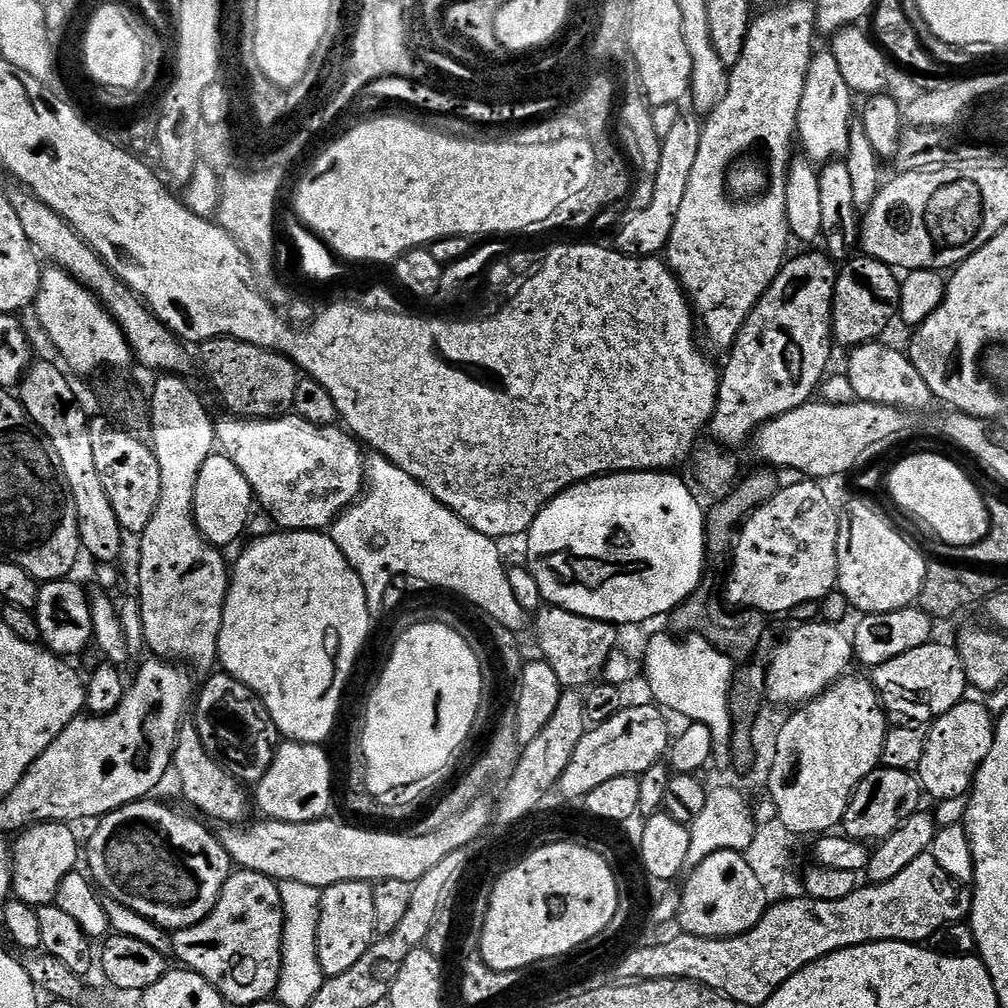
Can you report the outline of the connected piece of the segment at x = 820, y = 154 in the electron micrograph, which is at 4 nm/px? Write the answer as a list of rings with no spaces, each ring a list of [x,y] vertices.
[[[817,51],[808,67],[802,102],[798,106],[796,119],[799,147],[800,144],[804,147],[803,155],[811,160],[813,165],[827,165],[848,155],[852,144],[850,143],[852,100],[854,100],[854,94],[846,86],[846,78],[842,78],[842,70],[838,70],[838,62],[832,51]]]

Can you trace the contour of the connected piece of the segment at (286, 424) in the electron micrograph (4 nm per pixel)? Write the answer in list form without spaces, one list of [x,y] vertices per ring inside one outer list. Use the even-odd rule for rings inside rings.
[[[224,414],[221,420],[215,421],[216,427],[216,443],[219,451],[223,455],[229,456],[234,462],[234,466],[238,466],[238,470],[242,470],[242,474],[250,482],[252,487],[252,495],[260,504],[277,520],[279,527],[284,530],[291,530],[294,532],[318,532],[321,530],[331,529],[332,524],[337,520],[344,511],[352,504],[355,504],[360,499],[366,487],[366,456],[365,453],[360,453],[361,445],[358,443],[355,436],[349,434],[343,427],[312,424],[306,421],[297,414],[285,414],[279,418],[271,420],[249,420],[247,418],[237,418],[232,414]]]

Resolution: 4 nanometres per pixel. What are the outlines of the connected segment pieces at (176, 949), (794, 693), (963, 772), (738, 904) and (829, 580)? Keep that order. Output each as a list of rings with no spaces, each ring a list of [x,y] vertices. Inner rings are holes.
[[[233,871],[220,891],[218,902],[211,914],[189,928],[178,928],[171,933],[173,957],[181,960],[189,972],[202,974],[210,986],[217,988],[229,1005],[259,1005],[275,993],[280,981],[280,954],[284,950],[284,907],[280,885],[266,874]]]
[[[804,624],[773,650],[772,661],[766,664],[767,699],[776,706],[803,706],[824,695],[851,669],[848,668],[851,664],[854,664],[854,644],[842,629],[832,624]]]
[[[963,700],[931,723],[925,737],[924,750],[916,769],[921,789],[935,801],[967,795],[972,779],[993,745],[995,721],[983,702]]]
[[[722,849],[712,853],[697,868],[691,869],[687,876],[684,888],[679,889],[681,906],[678,925],[681,933],[719,940],[724,936],[741,936],[764,916],[766,903],[762,886],[757,875],[750,870],[744,852]]]
[[[804,478],[798,486],[789,486],[786,489],[774,494],[770,502],[766,502],[760,508],[751,513],[752,516],[744,524],[744,532],[739,533],[734,545],[734,555],[732,560],[732,600],[736,604],[741,604],[744,608],[757,608],[760,612],[788,612],[791,608],[800,608],[803,604],[812,604],[815,600],[820,600],[823,596],[828,596],[837,587],[836,583],[836,547],[842,543],[842,516],[836,513],[836,508],[832,505],[832,500],[823,492],[819,483],[811,479]]]

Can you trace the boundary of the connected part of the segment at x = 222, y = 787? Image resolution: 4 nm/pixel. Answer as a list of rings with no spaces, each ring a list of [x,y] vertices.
[[[188,722],[183,725],[176,739],[176,754],[174,757],[174,776],[180,779],[180,788],[184,796],[200,812],[205,812],[212,820],[221,820],[221,825],[236,826],[250,808],[250,800],[244,797],[245,789],[239,780],[235,780],[224,766],[216,761],[204,749],[204,740],[195,723]]]

